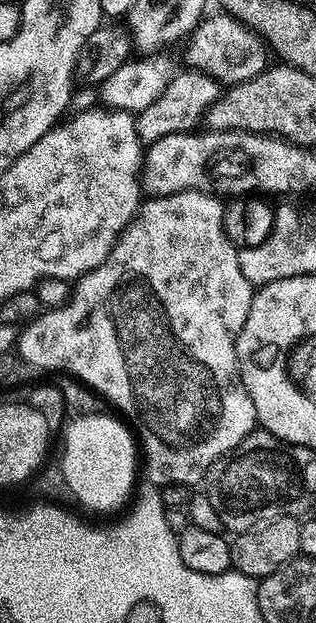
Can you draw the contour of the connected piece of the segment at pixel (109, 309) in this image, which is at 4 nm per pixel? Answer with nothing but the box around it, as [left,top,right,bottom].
[16,191,258,489]

